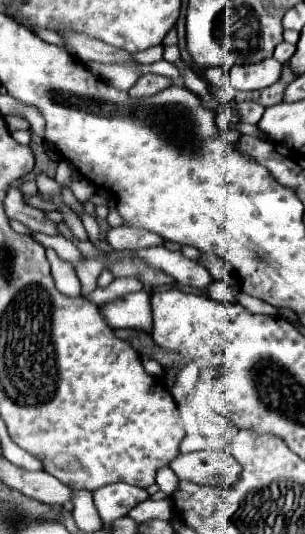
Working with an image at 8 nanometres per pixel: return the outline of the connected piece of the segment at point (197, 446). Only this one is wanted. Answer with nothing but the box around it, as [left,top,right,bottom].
[180,426,208,454]

